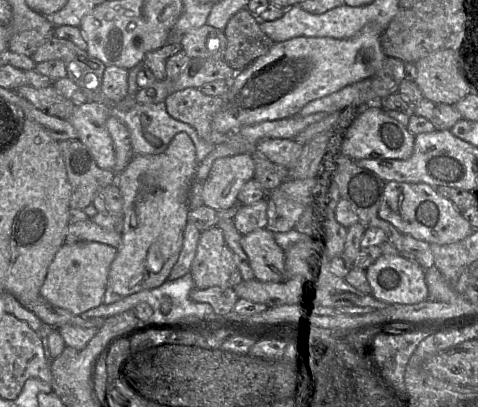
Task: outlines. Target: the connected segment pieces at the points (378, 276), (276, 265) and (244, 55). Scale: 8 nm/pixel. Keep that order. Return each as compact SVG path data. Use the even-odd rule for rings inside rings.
M386 255L367 272L373 296L388 305L409 305L429 297L426 270L399 255Z
M259 229L241 237L240 244L253 272L261 283L284 282L284 253L273 241L274 235Z
M247 8L234 14L223 32L226 37L223 61L236 72L265 55L274 43L261 29L256 14Z

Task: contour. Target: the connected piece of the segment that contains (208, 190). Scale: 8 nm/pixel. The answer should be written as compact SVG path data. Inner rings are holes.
M243 153L217 159L203 182L205 206L225 211L238 203L243 185L254 177L252 154Z

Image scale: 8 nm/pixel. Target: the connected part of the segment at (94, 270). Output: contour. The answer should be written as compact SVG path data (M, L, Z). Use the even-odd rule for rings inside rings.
M97 242L64 244L48 268L40 297L75 316L103 304L110 265L116 253L116 248Z

